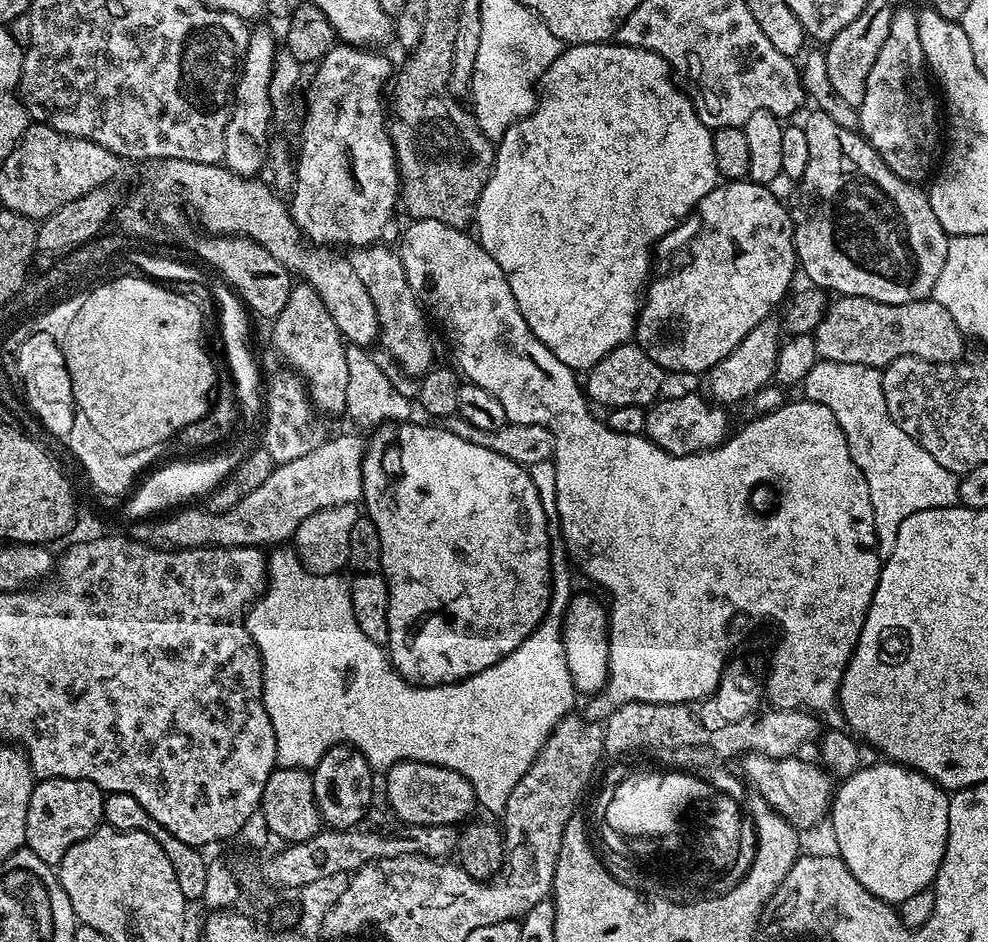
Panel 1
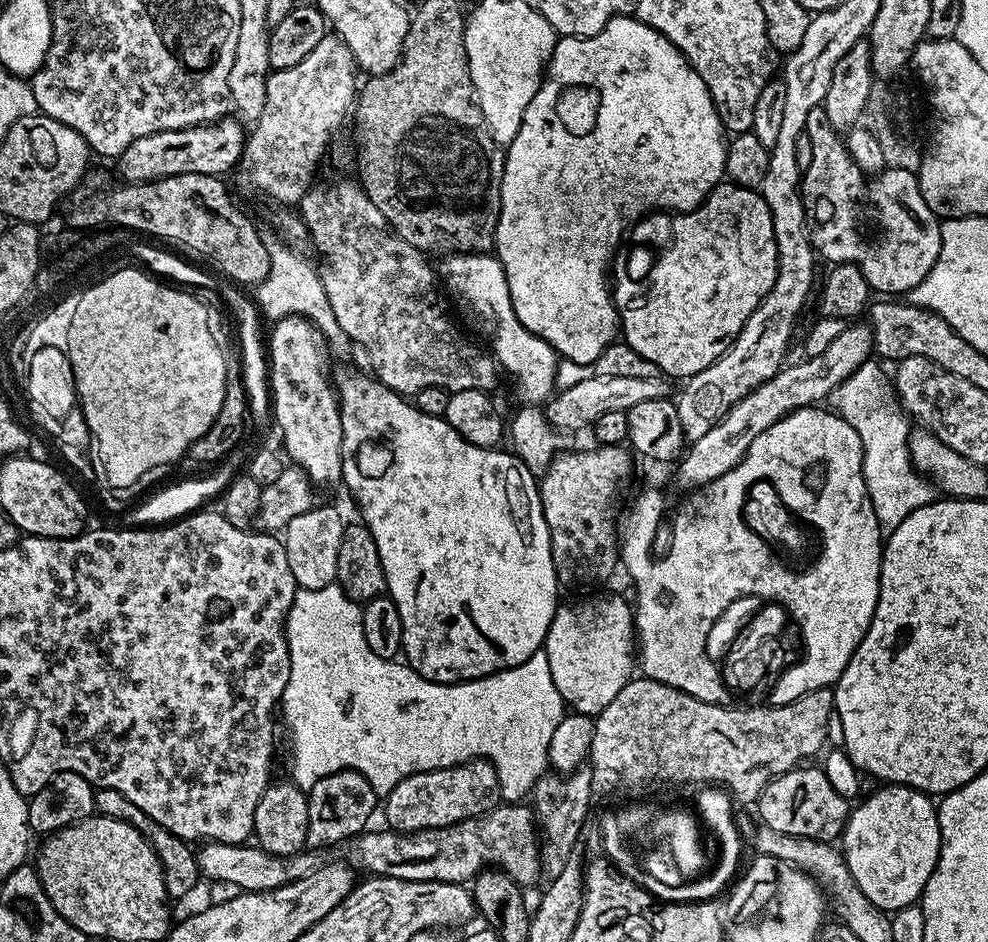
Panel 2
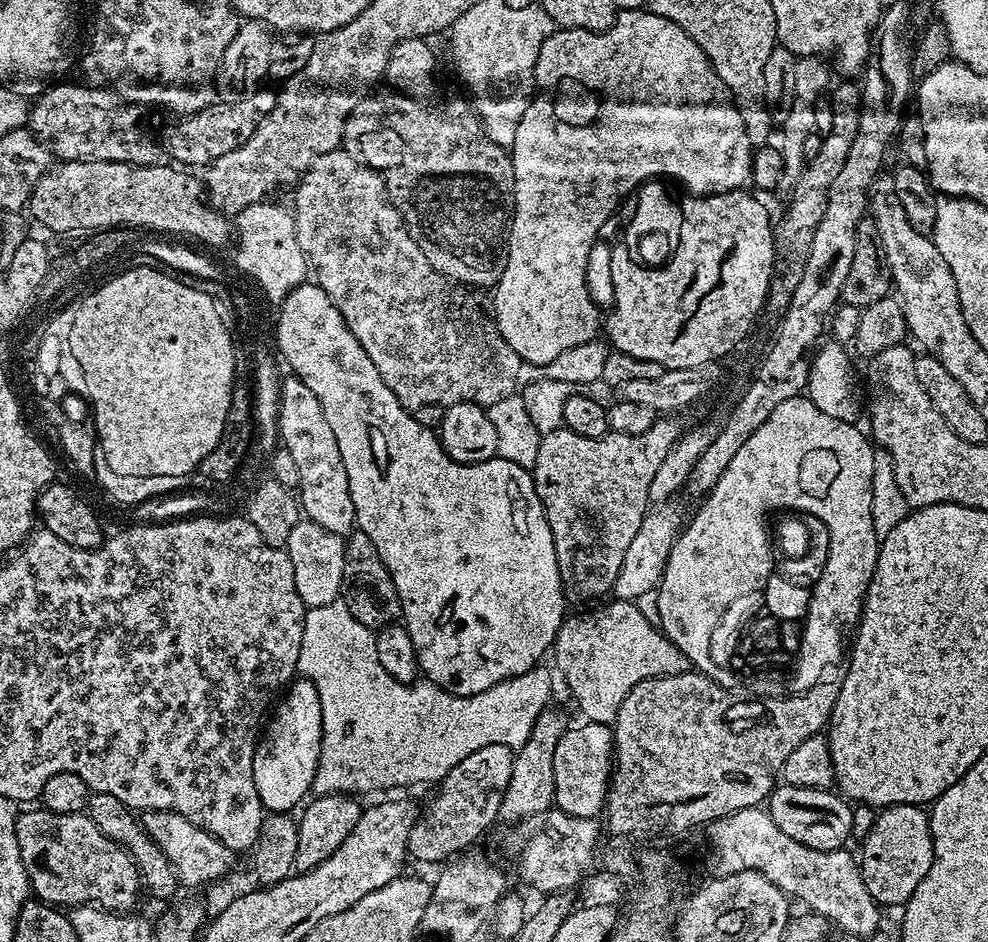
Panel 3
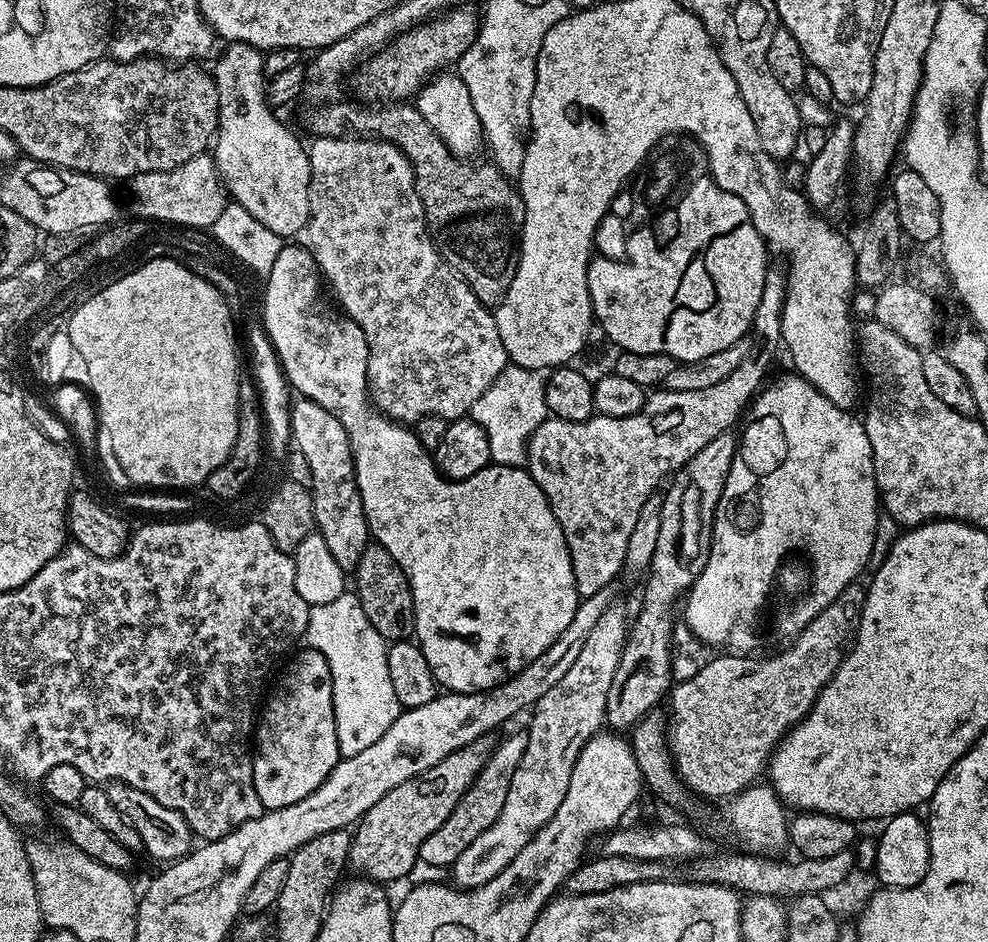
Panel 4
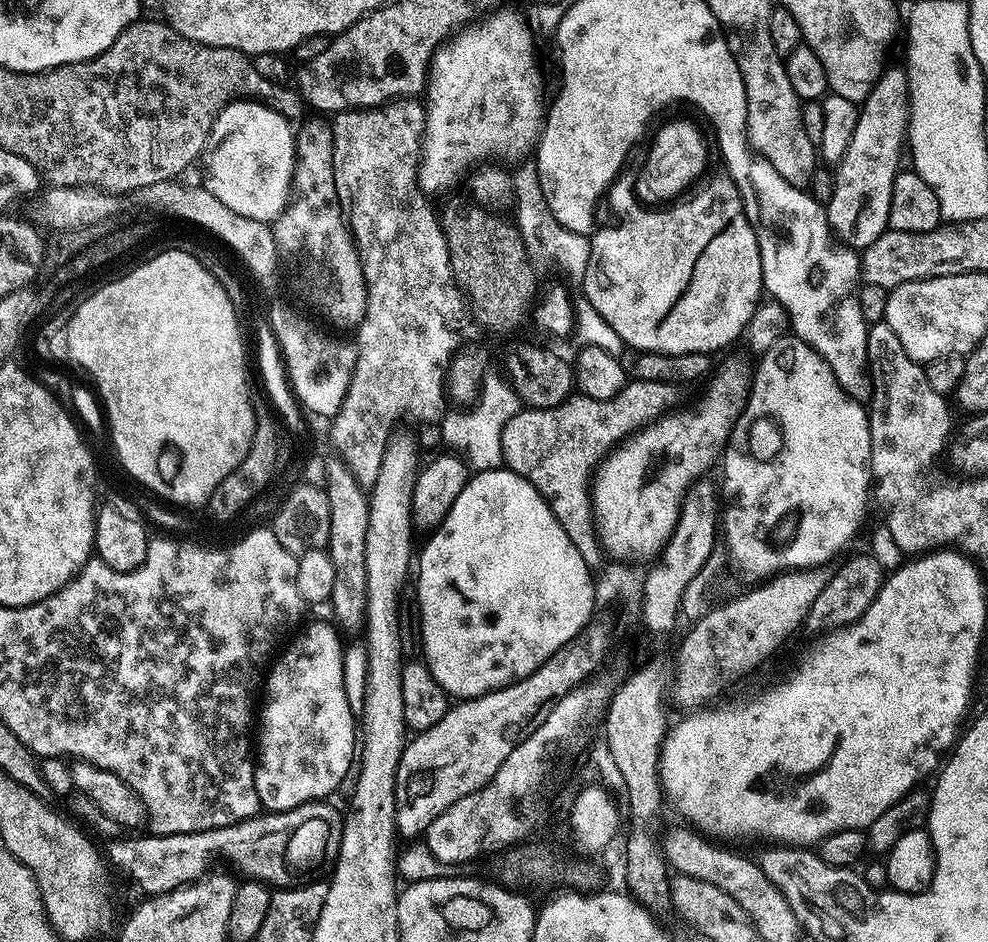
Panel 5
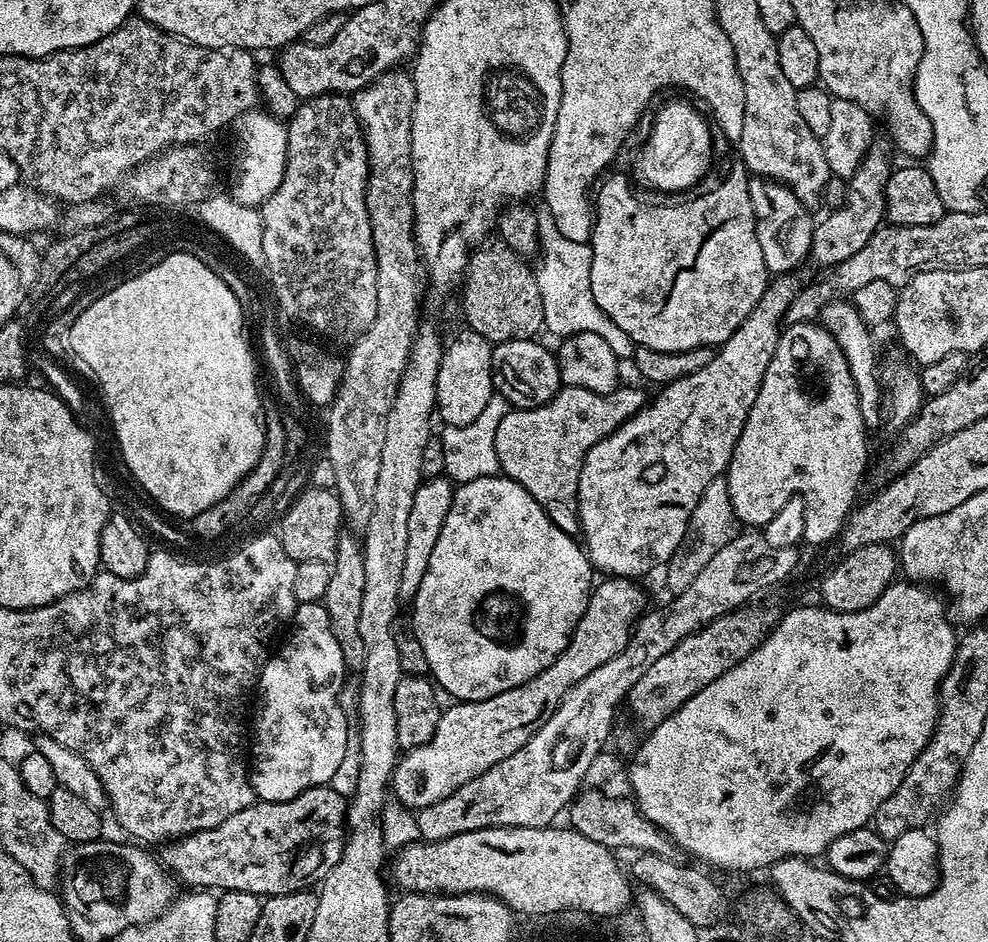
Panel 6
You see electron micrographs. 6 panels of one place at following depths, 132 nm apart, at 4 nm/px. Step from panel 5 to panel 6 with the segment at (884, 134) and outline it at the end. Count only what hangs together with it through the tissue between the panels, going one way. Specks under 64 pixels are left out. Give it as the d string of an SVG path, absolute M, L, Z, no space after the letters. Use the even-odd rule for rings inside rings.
M879 146L869 148L858 170L854 170L854 174L847 177L844 205L831 209L827 213L829 216L817 228L815 225L811 229L810 260L813 260L818 267L831 270L836 265L846 262L846 258L858 254L858 250L862 250L862 246L866 246L866 242L870 242L872 235L885 223L884 191L889 171L887 154Z

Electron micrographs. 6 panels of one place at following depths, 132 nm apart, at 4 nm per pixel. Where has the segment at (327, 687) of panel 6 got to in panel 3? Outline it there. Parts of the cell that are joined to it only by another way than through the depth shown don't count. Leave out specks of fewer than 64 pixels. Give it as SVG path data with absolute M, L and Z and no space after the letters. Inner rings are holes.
M303 678L293 679L271 716L256 746L254 782L258 786L258 798L264 801L265 809L292 810L288 808L294 807L296 800L303 801L311 789L314 772L318 770L320 761L324 723L321 721L322 702L314 682Z

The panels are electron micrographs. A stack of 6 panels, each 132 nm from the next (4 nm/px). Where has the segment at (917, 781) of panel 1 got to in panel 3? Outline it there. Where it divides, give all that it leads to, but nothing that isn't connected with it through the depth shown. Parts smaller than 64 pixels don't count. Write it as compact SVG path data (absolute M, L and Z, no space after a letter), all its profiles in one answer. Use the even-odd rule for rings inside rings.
M909 802L906 804L895 803L891 808L883 809L877 815L869 836L862 842L861 848L864 849L858 852L862 882L866 882L866 890L870 890L870 898L874 898L881 906L907 904L908 899L914 894L914 890L918 890L918 882L922 882L922 878L926 878L932 865L932 849L934 847L932 825L929 813L925 809L923 812L920 808L923 807Z

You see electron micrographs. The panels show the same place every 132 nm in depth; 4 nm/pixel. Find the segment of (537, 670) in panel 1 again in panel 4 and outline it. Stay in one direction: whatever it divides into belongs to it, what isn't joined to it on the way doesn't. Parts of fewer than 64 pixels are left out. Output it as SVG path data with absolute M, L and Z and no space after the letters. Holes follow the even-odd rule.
M345 590L338 598L334 598L334 602L311 605L306 640L326 658L330 666L334 722L338 734L337 753L341 757L353 756L366 750L366 746L374 746L374 742L378 742L378 738L382 738L382 734L386 734L386 730L390 730L392 723L400 717L402 709L398 702L398 694L394 694L394 686L390 683L388 644L366 618L361 597L351 596L351 591Z

